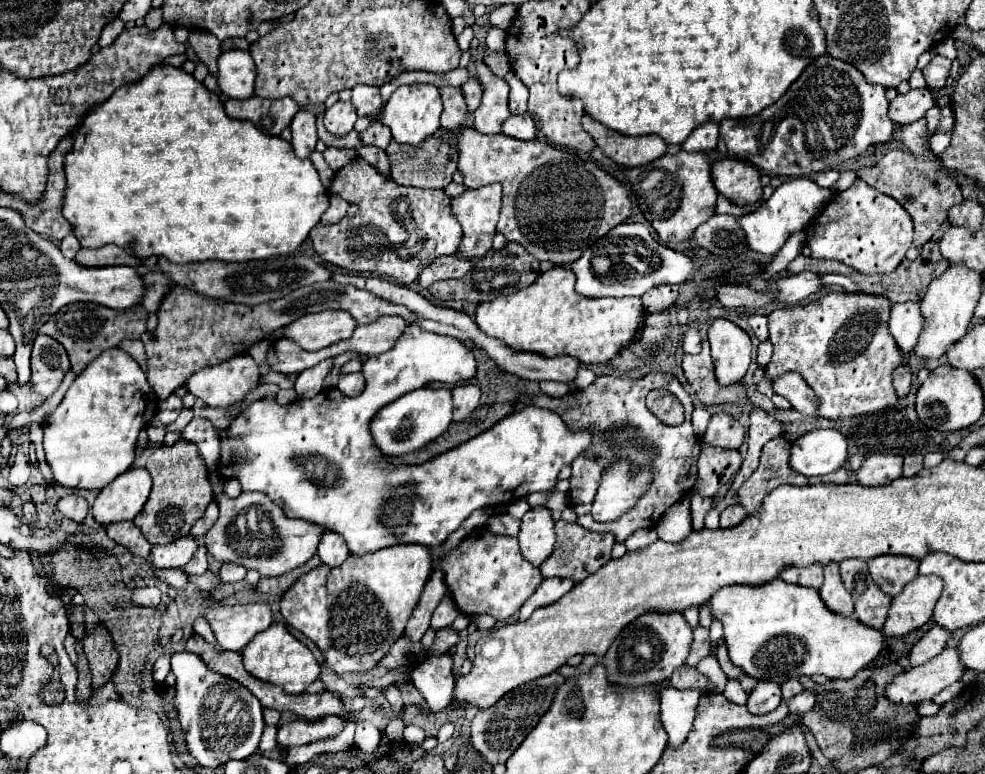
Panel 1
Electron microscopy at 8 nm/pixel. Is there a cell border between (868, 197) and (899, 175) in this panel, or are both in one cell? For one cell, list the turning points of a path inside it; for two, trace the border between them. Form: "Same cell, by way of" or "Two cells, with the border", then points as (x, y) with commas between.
Two cells, with the border (858, 178), (861, 178), (865, 183), (877, 189), (877, 191), (881, 191), (881, 193), (896, 199), (911, 216), (914, 223), (914, 232)

